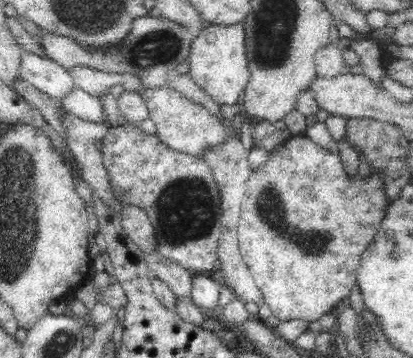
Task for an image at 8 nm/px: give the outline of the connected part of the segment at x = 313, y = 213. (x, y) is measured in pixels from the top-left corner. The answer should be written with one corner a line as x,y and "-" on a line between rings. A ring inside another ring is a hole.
306,135
291,136
281,147
272,151
268,162
250,173
246,196
244,196
244,200
241,203
239,223
237,224
240,254
243,261
247,264
255,283
262,291
265,303
268,304
271,314
279,318
281,322
294,319
306,320
309,323
316,322
324,314
328,314
340,300
342,301
346,296
349,297
353,286
357,282
358,266
361,263
362,253
377,235
390,204
391,201
387,199
384,193
384,179
381,178
381,174
377,174
377,170
370,170
366,177
361,177
357,173
350,178
344,170
339,153
331,153
329,150
319,147
316,142

